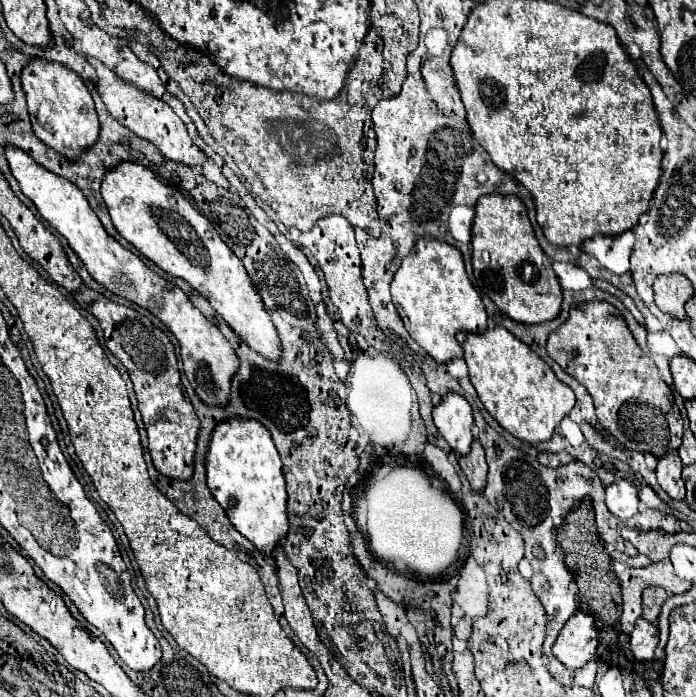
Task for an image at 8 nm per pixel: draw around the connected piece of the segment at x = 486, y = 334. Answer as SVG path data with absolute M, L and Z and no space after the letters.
M494 326L480 334L458 332L456 340L464 348L470 382L484 408L496 422L522 442L538 444L550 440L556 426L574 408L574 392L560 382L552 368L506 328Z

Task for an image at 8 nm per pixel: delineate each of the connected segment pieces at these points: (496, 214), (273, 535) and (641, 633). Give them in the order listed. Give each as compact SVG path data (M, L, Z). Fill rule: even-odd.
M482 196L472 224L472 266L478 288L512 320L540 324L554 320L562 308L562 288L550 258L542 252L526 206L518 196Z
M234 418L220 422L212 432L210 450L206 456L206 472L208 488L216 502L224 508L230 524L244 538L248 538L258 552L270 558L290 528L282 460L270 438L270 432L254 420Z
M644 618L636 620L636 626L630 634L630 648L636 660L646 662L654 658L654 650L658 646L658 628Z

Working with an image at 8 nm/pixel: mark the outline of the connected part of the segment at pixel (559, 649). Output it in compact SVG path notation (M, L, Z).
M576 612L562 628L556 644L554 644L554 656L570 670L582 668L586 662L590 662L596 654L598 646L598 634L592 614Z

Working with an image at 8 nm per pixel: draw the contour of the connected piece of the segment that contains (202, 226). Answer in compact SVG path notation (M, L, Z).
M122 162L122 166L106 172L106 178L102 180L102 198L108 206L114 228L140 254L166 274L186 280L252 350L272 362L280 360L280 336L264 308L262 296L254 292L242 260L224 244L192 198L184 196L178 188L160 180L154 172L136 162Z

